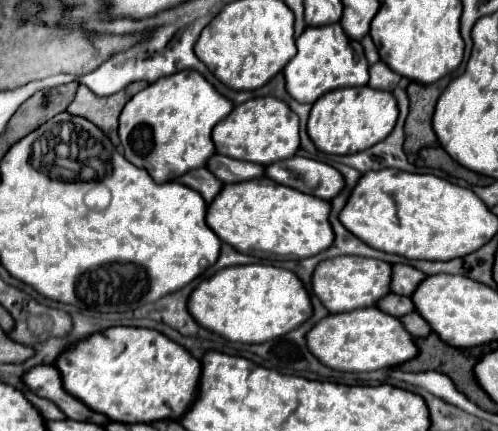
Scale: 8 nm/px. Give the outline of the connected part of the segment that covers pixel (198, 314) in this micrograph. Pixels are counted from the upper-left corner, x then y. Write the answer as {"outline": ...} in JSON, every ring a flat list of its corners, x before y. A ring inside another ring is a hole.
{"outline":[[271,264,229,266,215,272,211,278,201,280,201,284,191,292,187,310,199,326,229,342,243,344,275,340,303,324,313,314,309,294,301,280,291,270]]}

